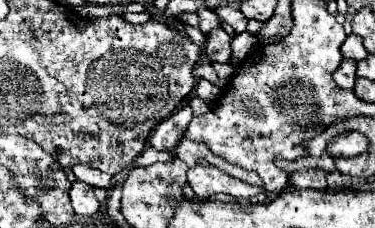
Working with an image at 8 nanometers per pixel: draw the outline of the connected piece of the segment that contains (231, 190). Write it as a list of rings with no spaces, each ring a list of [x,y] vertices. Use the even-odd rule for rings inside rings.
[[[215,166],[189,168],[187,180],[189,180],[191,188],[195,190],[195,194],[199,198],[203,198],[203,200],[209,198],[211,194],[217,194],[217,192],[227,192],[227,194],[233,194],[237,198],[251,198],[251,196],[255,196],[259,192],[265,192],[261,188],[251,188],[249,184],[227,176],[225,172],[221,172]]]

